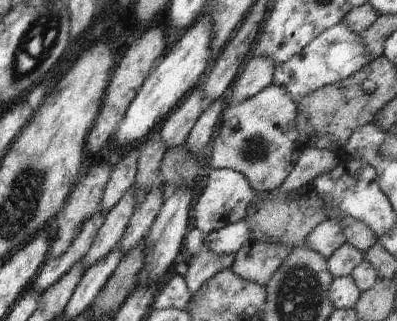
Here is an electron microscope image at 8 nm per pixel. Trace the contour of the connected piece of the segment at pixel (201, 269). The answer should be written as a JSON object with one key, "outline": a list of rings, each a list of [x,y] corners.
{"outline":[[[204,241],[200,251],[191,257],[188,271],[183,275],[192,296],[200,289],[201,285],[204,285],[216,273],[230,268],[234,263],[234,258],[235,255],[219,256],[212,253]]]}

